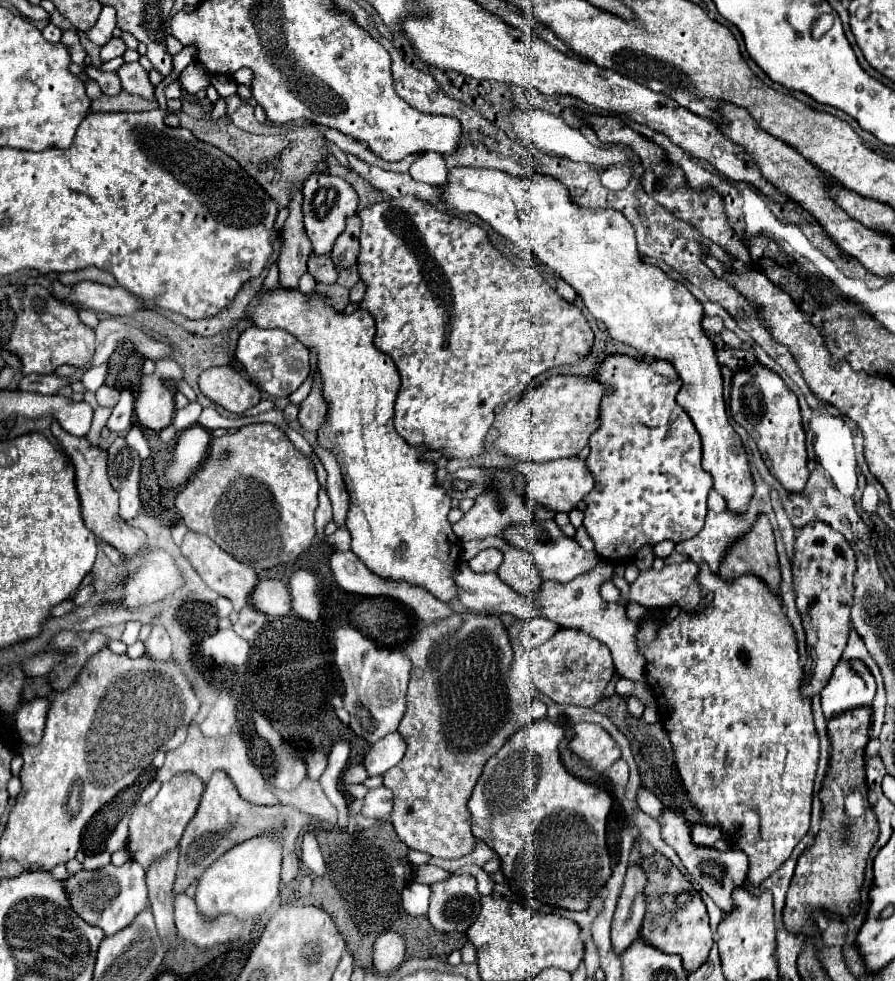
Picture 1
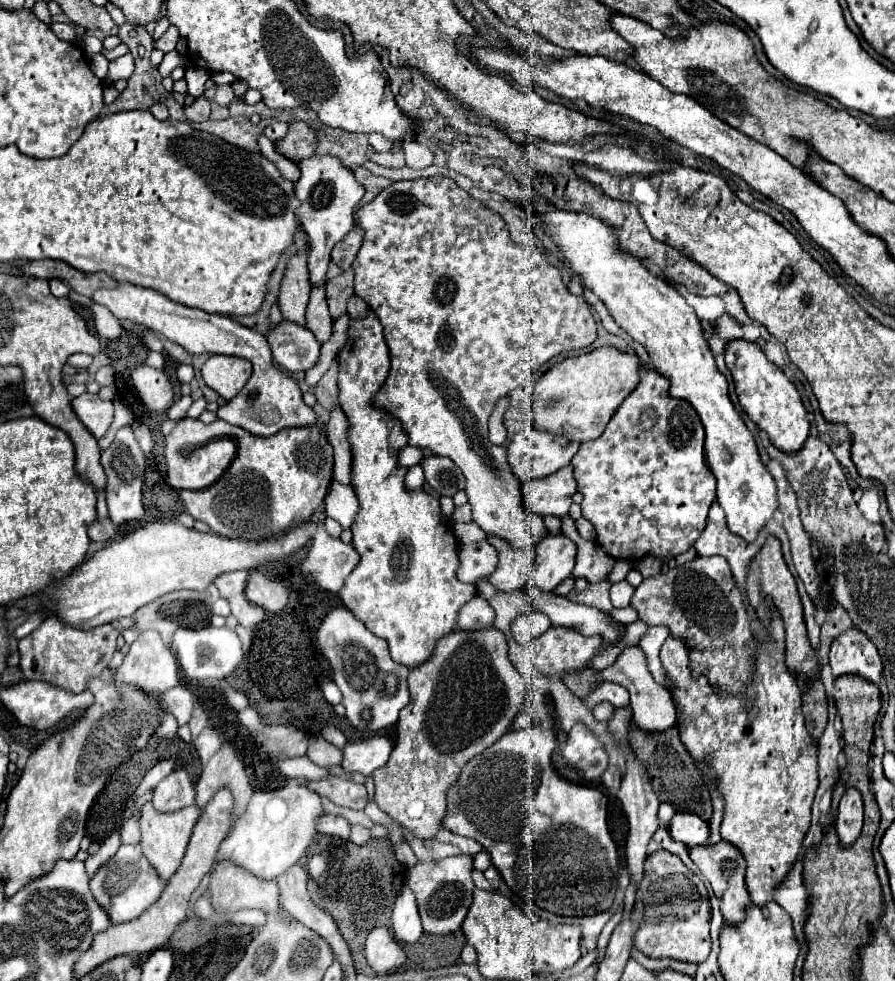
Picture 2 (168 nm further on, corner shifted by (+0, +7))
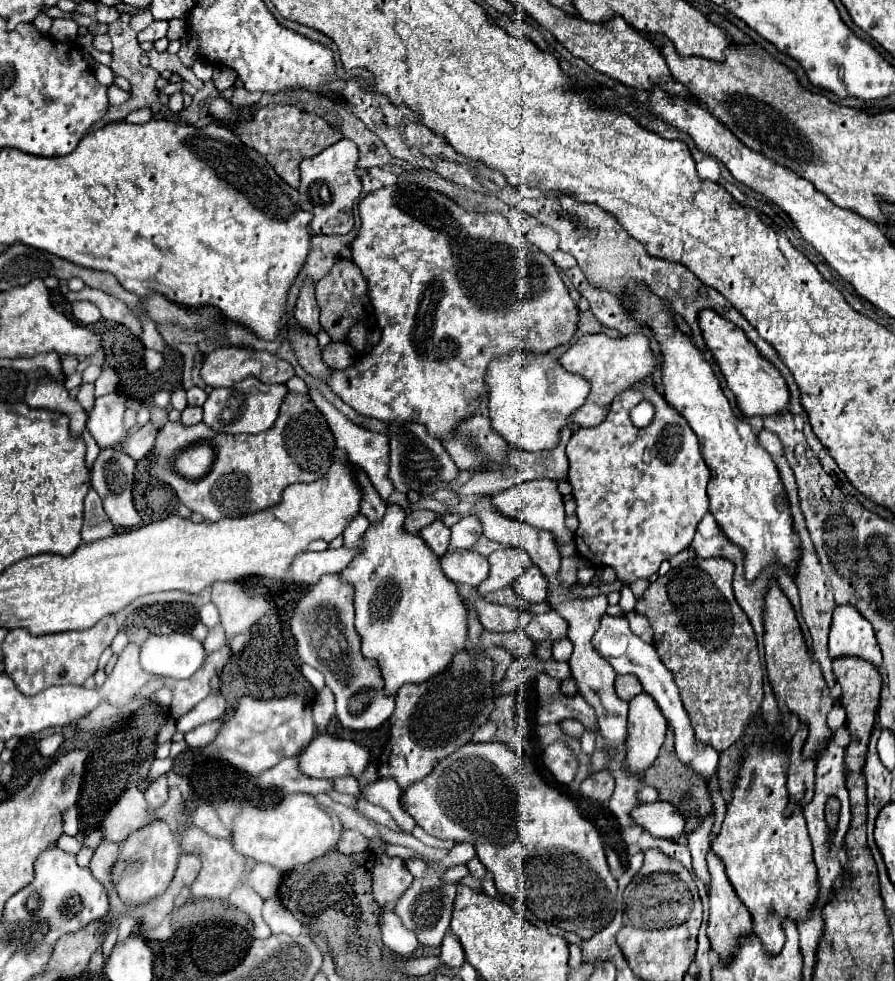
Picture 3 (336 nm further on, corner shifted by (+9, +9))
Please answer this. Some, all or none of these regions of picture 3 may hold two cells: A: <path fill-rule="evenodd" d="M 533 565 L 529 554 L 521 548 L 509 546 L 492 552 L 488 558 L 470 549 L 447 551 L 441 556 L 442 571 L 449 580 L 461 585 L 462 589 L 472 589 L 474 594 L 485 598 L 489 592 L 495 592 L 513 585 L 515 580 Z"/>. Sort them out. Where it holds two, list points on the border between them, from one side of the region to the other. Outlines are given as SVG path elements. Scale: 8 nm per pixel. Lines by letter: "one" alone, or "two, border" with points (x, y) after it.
A: two, border (487, 558), (487, 576), (471, 588)

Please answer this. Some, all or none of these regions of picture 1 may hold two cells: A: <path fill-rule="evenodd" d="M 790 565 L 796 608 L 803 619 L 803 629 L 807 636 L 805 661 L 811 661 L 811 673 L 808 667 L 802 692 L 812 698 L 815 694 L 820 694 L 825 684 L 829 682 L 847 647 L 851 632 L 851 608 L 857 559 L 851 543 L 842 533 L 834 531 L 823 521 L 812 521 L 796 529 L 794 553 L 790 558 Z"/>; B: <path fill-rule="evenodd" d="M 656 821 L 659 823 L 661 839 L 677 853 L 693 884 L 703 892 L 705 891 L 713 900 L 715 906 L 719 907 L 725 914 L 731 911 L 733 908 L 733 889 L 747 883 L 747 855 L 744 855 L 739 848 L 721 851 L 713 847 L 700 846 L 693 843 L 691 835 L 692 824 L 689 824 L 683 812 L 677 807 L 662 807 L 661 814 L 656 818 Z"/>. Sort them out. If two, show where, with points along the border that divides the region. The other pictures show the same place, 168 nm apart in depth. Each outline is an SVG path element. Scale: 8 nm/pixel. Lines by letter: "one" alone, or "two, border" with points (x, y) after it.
A: one
B: one

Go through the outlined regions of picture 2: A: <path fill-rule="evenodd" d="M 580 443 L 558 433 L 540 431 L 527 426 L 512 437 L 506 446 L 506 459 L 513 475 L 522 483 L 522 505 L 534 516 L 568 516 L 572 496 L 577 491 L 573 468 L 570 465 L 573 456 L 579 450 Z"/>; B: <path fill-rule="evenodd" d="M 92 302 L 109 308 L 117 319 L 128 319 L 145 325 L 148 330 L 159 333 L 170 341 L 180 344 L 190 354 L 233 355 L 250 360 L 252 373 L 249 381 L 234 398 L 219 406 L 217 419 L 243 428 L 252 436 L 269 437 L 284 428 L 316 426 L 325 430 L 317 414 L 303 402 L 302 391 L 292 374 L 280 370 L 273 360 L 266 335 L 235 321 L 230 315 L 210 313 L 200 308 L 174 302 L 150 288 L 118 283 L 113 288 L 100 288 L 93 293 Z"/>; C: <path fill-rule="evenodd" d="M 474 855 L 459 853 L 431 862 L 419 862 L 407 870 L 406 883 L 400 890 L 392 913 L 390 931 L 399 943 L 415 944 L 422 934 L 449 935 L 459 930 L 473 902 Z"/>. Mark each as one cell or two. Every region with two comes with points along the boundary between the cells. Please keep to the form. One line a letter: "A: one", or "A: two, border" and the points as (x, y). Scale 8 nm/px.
A: two, border (569, 465), (564, 465), (557, 471), (539, 479), (532, 479), (522, 483)
B: one
C: two, border (406, 884), (416, 902), (418, 916), (424, 932)

